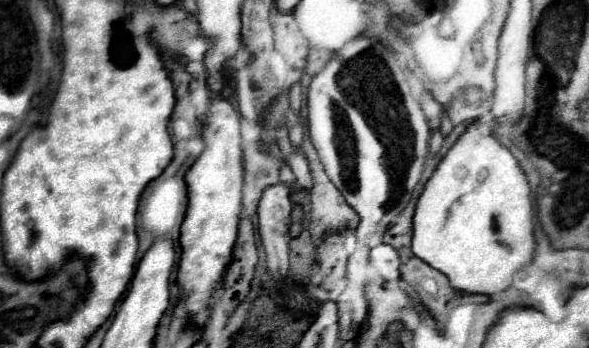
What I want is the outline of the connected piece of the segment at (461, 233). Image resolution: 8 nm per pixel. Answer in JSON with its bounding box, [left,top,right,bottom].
[411,121,533,295]

